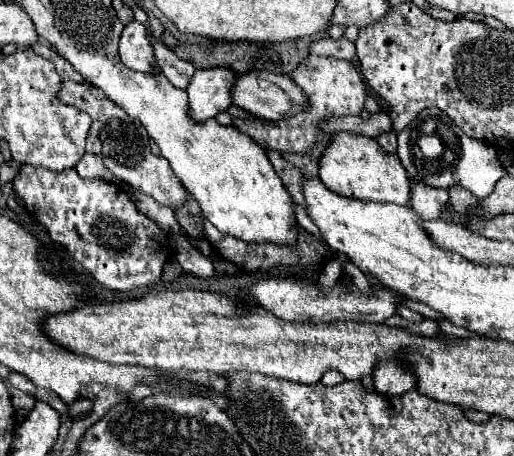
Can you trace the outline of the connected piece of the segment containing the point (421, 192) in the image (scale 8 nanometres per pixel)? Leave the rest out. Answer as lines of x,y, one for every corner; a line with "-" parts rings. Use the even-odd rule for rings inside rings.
411,182
409,206
417,212
417,216
421,220
435,220
445,202
449,202
447,190
431,188
431,186
419,184
419,182

